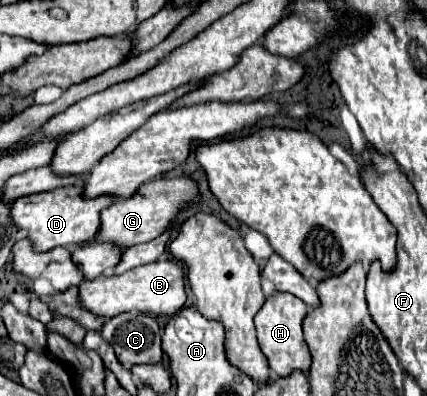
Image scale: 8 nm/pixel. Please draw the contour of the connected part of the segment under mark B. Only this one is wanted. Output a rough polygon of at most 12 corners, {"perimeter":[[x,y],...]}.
{"perimeter":[[157,260],[79,284],[79,304],[101,318],[173,316],[185,274]]}

